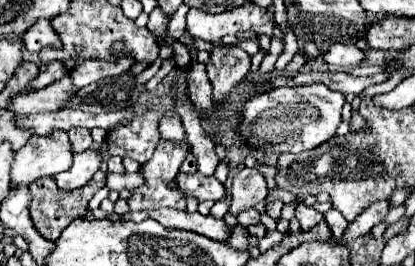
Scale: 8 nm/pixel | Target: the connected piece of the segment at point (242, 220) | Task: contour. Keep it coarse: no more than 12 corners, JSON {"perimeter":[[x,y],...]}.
{"perimeter":[[250,208],[237,216],[239,224],[247,228],[260,222],[260,213]]}

